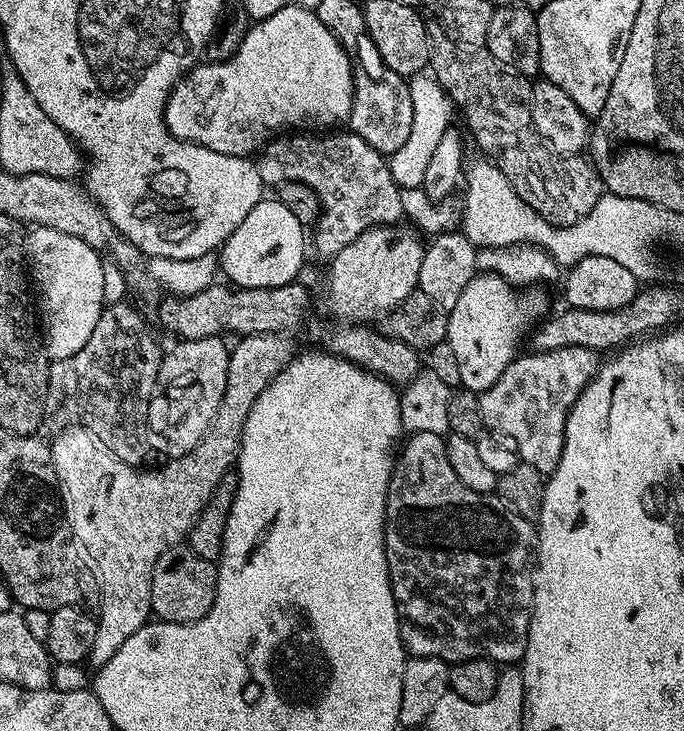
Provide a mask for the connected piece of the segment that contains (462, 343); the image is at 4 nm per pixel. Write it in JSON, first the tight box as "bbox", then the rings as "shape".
{"bbox":[446,271,549,393],"shape":[[[485,271],[466,282],[466,290],[462,290],[458,302],[454,302],[447,313],[446,342],[450,350],[454,350],[454,358],[458,358],[461,385],[474,393],[486,391],[502,378],[506,366],[517,359],[520,343],[523,340],[525,343],[526,334],[531,333],[534,325],[545,319],[549,311],[548,300],[542,293],[532,294],[528,300],[519,300],[516,292],[517,289],[495,271]]]}

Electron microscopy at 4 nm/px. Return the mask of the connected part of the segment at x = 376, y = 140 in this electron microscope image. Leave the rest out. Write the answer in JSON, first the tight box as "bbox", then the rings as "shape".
{"bbox":[346,34,414,158],"shape":[[[367,34],[361,35],[361,40],[354,48],[354,64],[358,71],[355,73],[356,89],[352,95],[352,109],[346,121],[347,127],[362,142],[374,146],[380,155],[390,158],[410,138],[410,126],[414,126],[414,102],[410,98],[409,81],[405,77],[394,74],[382,62],[382,54],[374,46]]]}

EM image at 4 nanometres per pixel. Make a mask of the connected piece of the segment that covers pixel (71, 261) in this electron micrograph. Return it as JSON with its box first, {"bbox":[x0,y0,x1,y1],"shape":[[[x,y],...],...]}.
{"bbox":[24,227,106,361],"shape":[[[33,227],[24,242],[26,268],[38,297],[38,316],[42,321],[42,339],[49,361],[70,358],[86,346],[98,318],[106,307],[102,278],[105,261],[82,238],[62,234],[62,230]]]}

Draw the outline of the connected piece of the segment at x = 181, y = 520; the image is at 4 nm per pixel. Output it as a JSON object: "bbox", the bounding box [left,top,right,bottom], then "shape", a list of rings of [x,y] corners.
{"bbox":[52,332,294,669],"shape":[[[275,332],[241,336],[235,341],[236,345],[231,345],[226,370],[226,394],[222,394],[218,414],[210,422],[206,434],[200,439],[198,446],[194,446],[194,450],[171,457],[153,472],[144,472],[148,470],[120,461],[102,446],[98,434],[89,428],[68,432],[56,444],[56,449],[52,452],[52,470],[58,499],[66,513],[66,527],[72,532],[72,543],[80,549],[84,565],[94,574],[98,589],[100,612],[96,616],[94,646],[87,658],[87,663],[92,664],[93,669],[110,662],[110,658],[118,654],[122,642],[126,642],[130,634],[138,634],[138,630],[149,623],[152,616],[150,582],[154,566],[166,549],[177,547],[187,537],[192,523],[214,494],[218,482],[222,482],[222,478],[233,471],[240,454],[240,439],[244,423],[250,414],[250,406],[254,406],[258,394],[262,394],[268,383],[292,361],[294,349],[284,340],[287,339],[281,333]]]}

